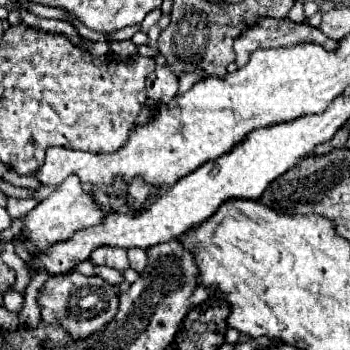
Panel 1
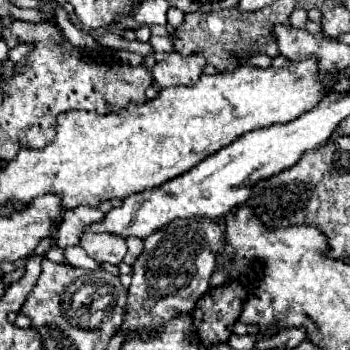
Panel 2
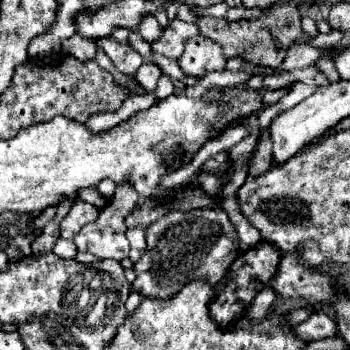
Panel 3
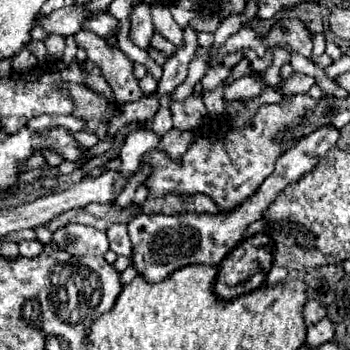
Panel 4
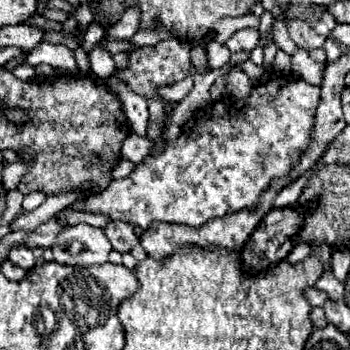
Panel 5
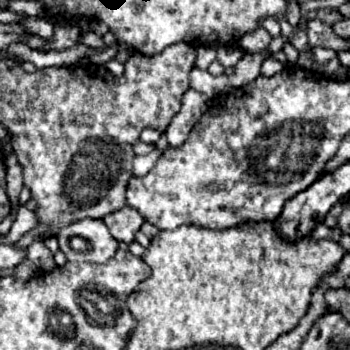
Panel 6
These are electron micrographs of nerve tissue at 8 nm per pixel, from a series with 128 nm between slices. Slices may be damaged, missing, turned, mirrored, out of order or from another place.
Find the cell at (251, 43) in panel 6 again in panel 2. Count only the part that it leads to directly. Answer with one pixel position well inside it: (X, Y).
(176, 70)

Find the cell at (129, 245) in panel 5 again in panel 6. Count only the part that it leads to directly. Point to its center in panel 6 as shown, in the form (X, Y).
(122, 225)

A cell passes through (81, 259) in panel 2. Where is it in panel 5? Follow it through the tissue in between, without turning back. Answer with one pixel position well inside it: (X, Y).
(23, 257)

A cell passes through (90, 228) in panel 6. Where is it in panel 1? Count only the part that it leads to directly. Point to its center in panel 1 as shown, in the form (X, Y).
(115, 257)

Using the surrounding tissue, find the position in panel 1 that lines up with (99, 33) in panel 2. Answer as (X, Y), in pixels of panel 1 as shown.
(99, 33)

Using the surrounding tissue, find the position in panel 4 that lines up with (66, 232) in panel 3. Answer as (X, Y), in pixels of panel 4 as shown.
(50, 227)

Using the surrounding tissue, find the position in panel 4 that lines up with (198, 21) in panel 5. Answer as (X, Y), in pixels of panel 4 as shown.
(204, 21)

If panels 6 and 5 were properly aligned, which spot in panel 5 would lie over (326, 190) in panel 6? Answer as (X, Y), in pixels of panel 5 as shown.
(316, 193)

